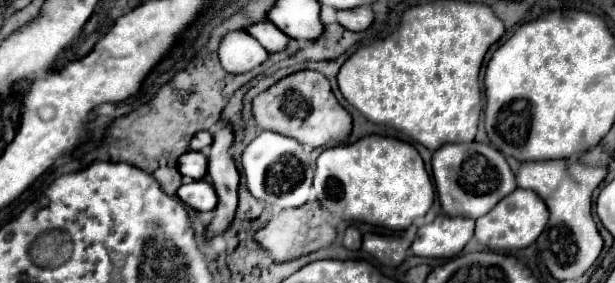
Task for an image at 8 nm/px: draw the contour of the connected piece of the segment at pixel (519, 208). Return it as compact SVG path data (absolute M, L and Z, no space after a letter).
M516 188L512 194L502 198L488 214L476 220L474 238L494 252L512 252L512 250L520 250L520 248L534 244L540 232L544 230L546 222L548 222L548 208L544 200L540 200L536 192Z

